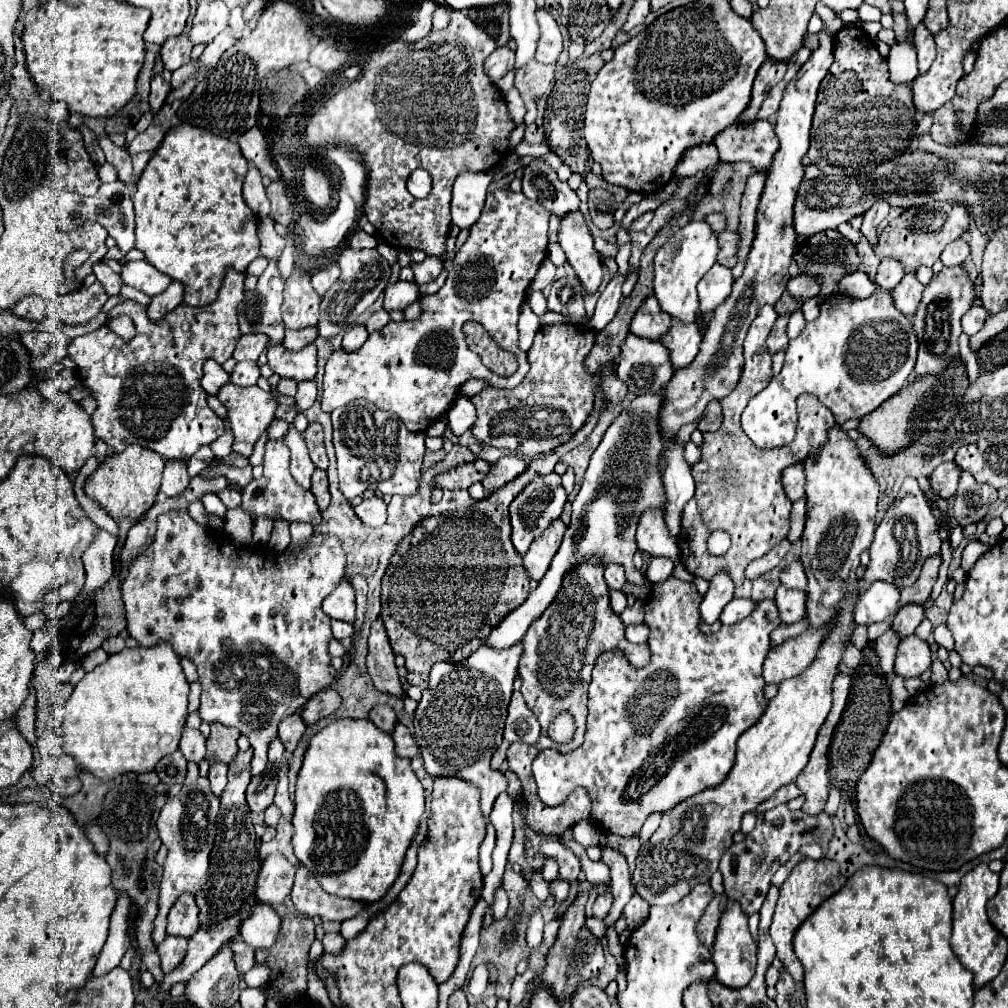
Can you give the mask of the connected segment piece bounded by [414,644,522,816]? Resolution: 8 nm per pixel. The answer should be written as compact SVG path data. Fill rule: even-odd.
M520 644L508 650L480 646L462 662L438 662L430 672L430 684L422 692L422 700L414 712L414 738L428 774L456 776L476 784L476 788L480 788L484 816L490 814L494 800L508 784L502 772L490 768L490 758L502 742L506 708L520 654Z

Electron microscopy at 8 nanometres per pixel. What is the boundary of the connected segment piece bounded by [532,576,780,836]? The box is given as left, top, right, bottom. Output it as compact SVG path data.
M670 576L668 580L664 580L660 584L652 584L650 596L646 598L646 604L644 604L644 612L646 612L644 622L650 626L648 644L650 644L650 650L652 650L652 664L642 668L642 670L634 670L620 650L602 652L598 656L598 660L594 664L594 672L592 672L592 682L590 682L590 688L588 688L588 718L586 718L584 744L580 748L568 752L568 754L562 754L562 752L552 750L552 748L544 750L532 762L532 772L534 772L536 784L538 784L538 796L545 805L556 807L562 804L568 798L568 794L572 794L574 788L582 786L592 796L592 818L604 830L608 830L612 834L620 834L620 836L634 836L634 834L640 832L648 814L666 812L666 810L674 808L678 802L682 802L682 800L686 800L686 798L690 798L690 796L694 796L694 794L698 794L698 792L702 792L710 786L718 786L726 778L726 774L734 766L738 736L762 716L762 712L768 704L762 696L762 690L764 690L762 664L764 664L764 658L770 650L770 632L780 626L780 618L778 618L778 608L774 604L774 600L762 600L762 602L756 604L752 614L748 614L742 622L732 624L732 626L722 626L716 634L702 634L700 628L698 628L698 622L700 622L698 606L694 606L694 604L700 604L700 594L698 594L696 586L692 586L692 582L682 582L674 576Z

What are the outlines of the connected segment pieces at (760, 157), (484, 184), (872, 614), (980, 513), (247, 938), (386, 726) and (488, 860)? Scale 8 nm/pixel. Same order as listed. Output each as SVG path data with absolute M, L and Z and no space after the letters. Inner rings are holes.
M768 120L734 122L714 140L722 162L746 160L756 170L766 170L778 150L778 138Z
M462 172L452 188L452 224L466 230L478 218L486 202L494 172Z
M876 580L866 592L862 592L856 608L854 620L856 624L874 624L874 622L892 622L892 616L898 612L900 588L896 584L888 584L884 580Z
M962 472L958 492L954 496L954 518L966 526L984 518L990 504L998 498L998 490L990 484L978 484L970 472Z
M256 902L250 916L242 920L238 938L244 940L244 944L252 946L254 950L272 948L276 944L280 934L280 916L274 908L268 908L268 904Z
M378 704L376 708L372 708L372 712L368 714L368 718L384 732L392 734L394 726L396 726L396 714L394 714L394 708L392 706L386 706L386 704Z
M488 824L486 828L486 838L480 846L480 870L482 870L482 876L486 876L490 870L492 870L492 850L494 850L494 844L496 844L496 830L492 824Z

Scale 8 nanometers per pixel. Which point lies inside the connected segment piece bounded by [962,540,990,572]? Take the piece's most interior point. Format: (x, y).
(975, 549)

